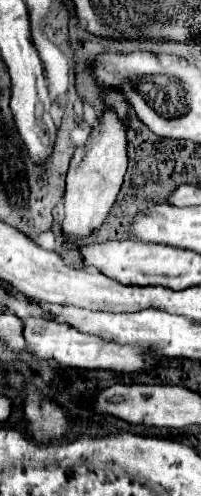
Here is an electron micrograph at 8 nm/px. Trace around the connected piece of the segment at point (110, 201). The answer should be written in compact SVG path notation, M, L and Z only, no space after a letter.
M105 108L99 124L91 130L85 146L77 148L67 172L63 232L69 238L83 238L103 224L117 200L127 170L127 128L113 108Z

